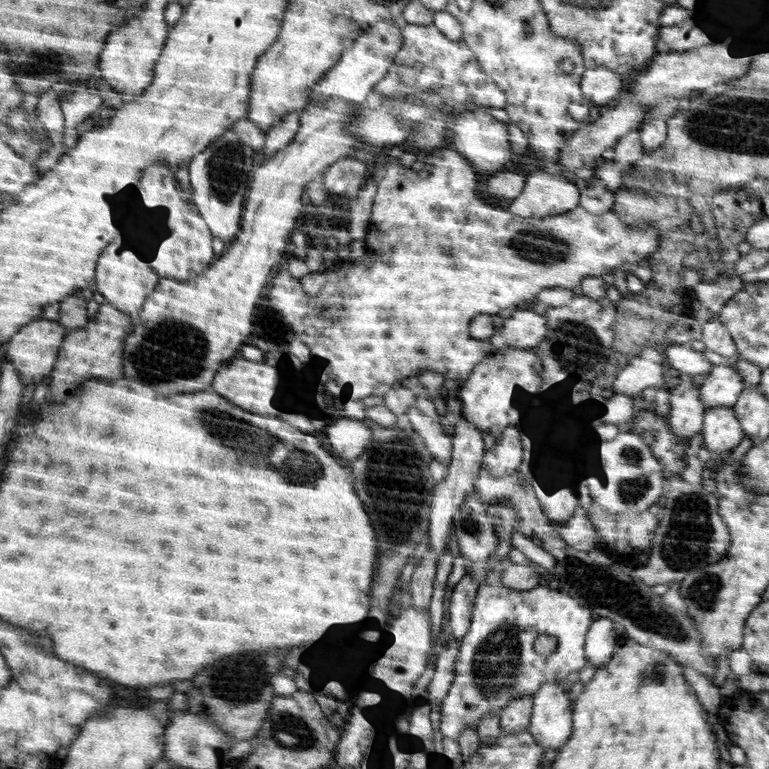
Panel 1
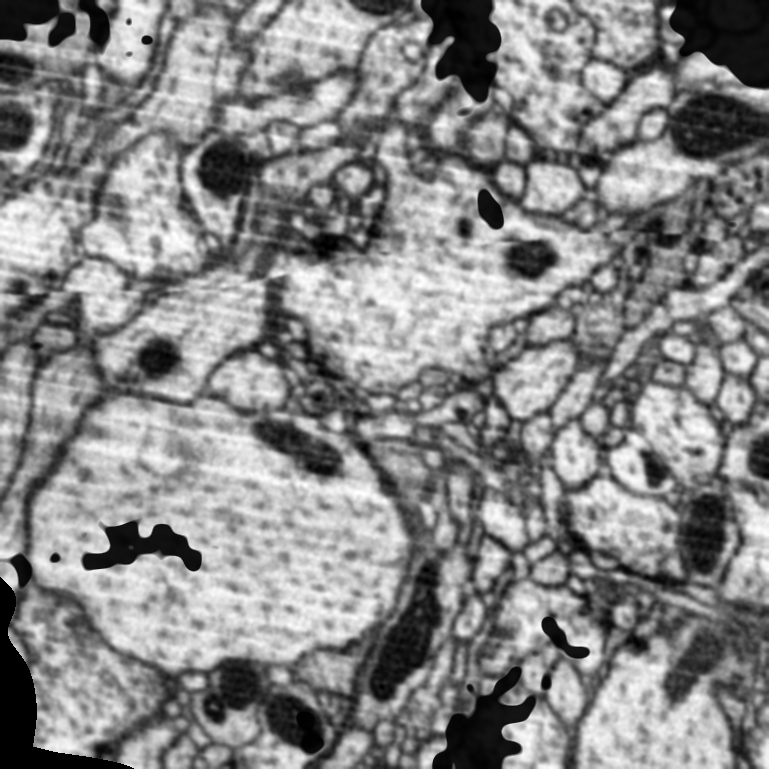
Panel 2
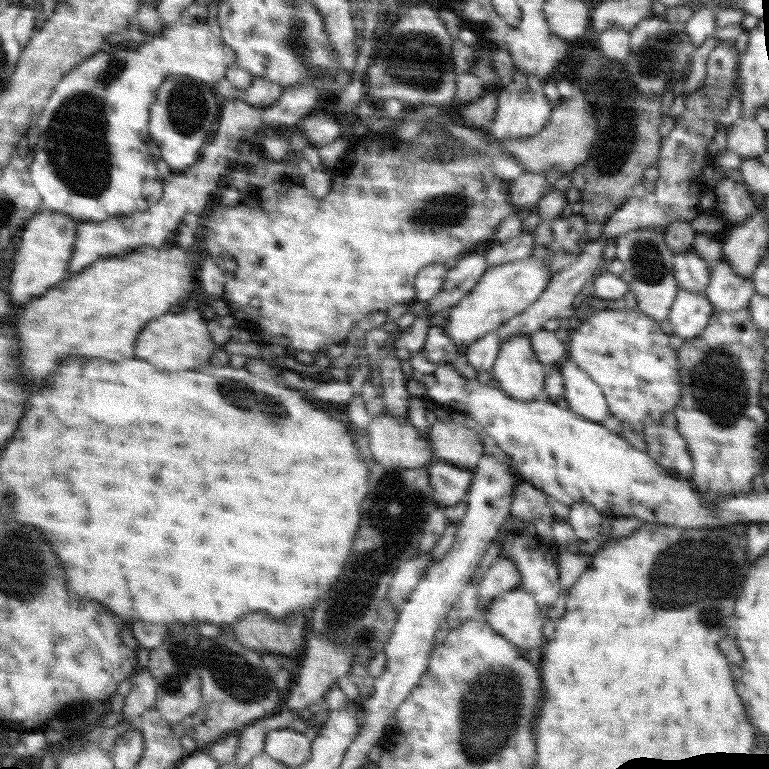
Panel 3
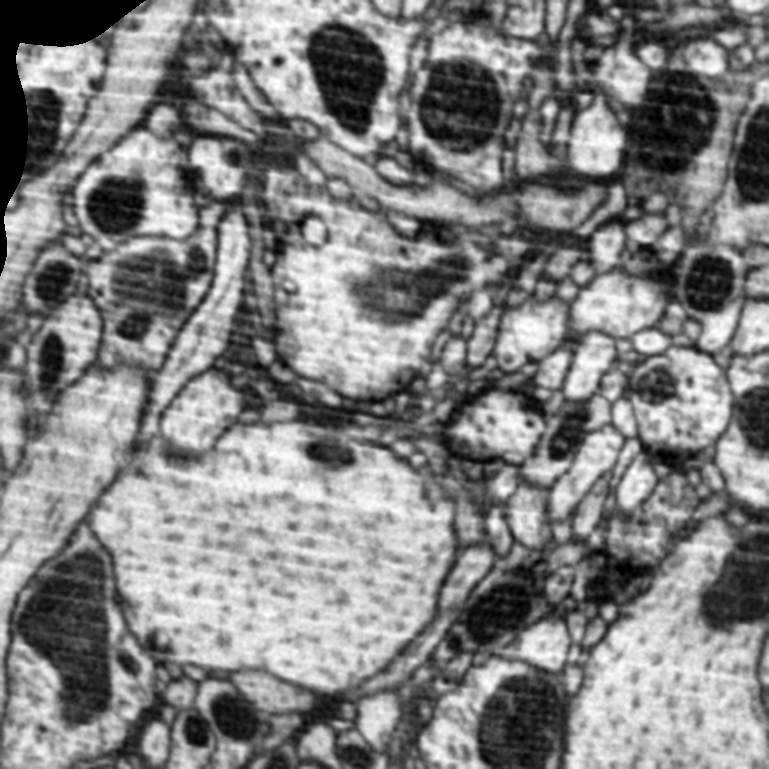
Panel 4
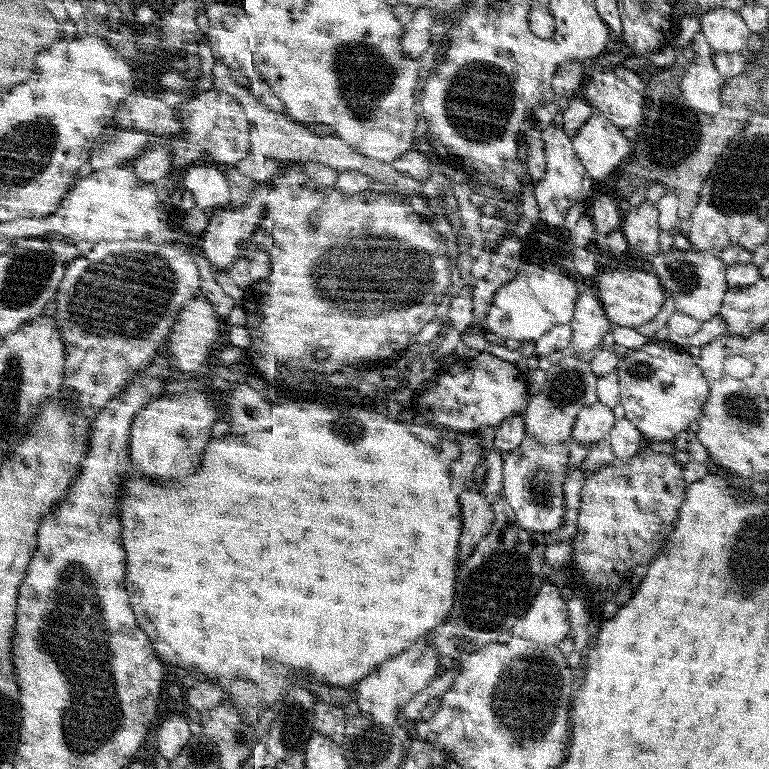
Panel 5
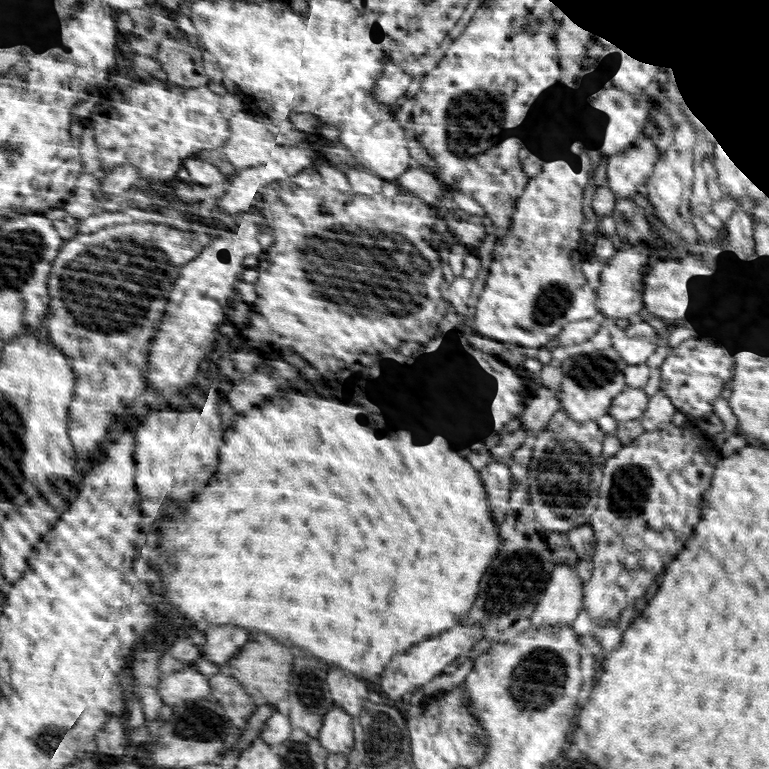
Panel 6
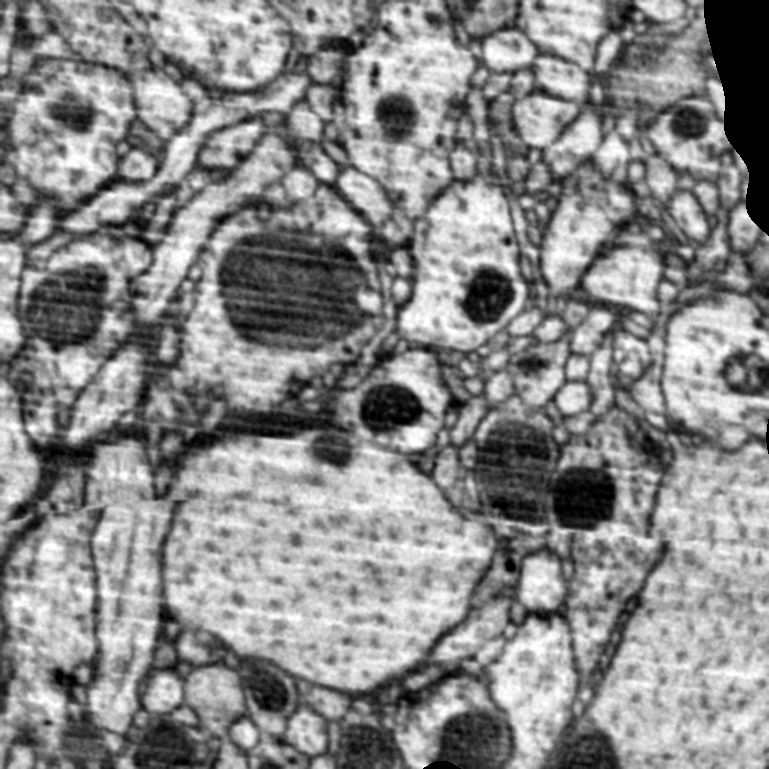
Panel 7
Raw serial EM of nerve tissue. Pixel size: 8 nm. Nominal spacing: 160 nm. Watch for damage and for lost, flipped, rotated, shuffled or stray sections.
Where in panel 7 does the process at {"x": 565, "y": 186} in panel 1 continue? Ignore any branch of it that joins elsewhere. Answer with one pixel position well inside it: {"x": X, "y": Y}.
{"x": 540, "y": 120}

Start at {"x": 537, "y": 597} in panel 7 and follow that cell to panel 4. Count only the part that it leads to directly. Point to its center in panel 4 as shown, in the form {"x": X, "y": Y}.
{"x": 545, "y": 642}

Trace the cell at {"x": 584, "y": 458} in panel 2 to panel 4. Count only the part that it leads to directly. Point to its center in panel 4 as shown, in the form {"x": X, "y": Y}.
{"x": 595, "y": 353}

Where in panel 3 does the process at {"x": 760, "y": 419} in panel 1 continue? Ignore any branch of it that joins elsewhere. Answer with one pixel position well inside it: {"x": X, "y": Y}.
{"x": 728, "y": 291}

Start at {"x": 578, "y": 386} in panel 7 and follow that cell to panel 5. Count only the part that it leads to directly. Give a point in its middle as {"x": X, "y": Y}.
{"x": 597, "y": 422}

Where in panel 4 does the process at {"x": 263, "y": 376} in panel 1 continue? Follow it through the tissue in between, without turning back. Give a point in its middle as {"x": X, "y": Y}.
{"x": 201, "y": 413}

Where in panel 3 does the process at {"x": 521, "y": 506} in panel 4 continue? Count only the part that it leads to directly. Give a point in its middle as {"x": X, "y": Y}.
{"x": 451, "y": 484}

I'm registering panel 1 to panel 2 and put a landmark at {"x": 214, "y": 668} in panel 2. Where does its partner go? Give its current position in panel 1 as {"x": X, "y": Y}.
{"x": 199, "y": 678}

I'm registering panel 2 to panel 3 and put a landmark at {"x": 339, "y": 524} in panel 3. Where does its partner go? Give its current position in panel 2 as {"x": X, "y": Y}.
{"x": 400, "y": 577}

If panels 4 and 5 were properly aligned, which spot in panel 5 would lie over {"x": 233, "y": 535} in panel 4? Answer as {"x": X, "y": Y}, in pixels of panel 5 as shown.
{"x": 236, "y": 536}

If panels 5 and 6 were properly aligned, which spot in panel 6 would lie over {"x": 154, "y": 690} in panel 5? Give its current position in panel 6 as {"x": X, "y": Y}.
{"x": 154, "y": 661}

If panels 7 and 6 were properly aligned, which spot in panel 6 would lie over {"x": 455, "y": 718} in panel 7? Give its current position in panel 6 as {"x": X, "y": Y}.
{"x": 460, "y": 711}

